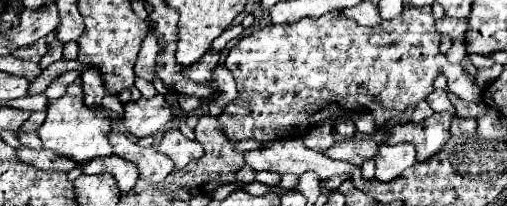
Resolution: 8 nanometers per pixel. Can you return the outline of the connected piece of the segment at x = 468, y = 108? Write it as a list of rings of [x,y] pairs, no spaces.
[[[449,92],[449,98],[451,98],[451,102],[453,102],[455,108],[457,108],[457,116],[461,116],[461,118],[477,118],[477,116],[481,116],[481,114],[487,110],[485,104],[463,102],[459,96],[455,96],[455,94],[451,94],[451,92]]]

